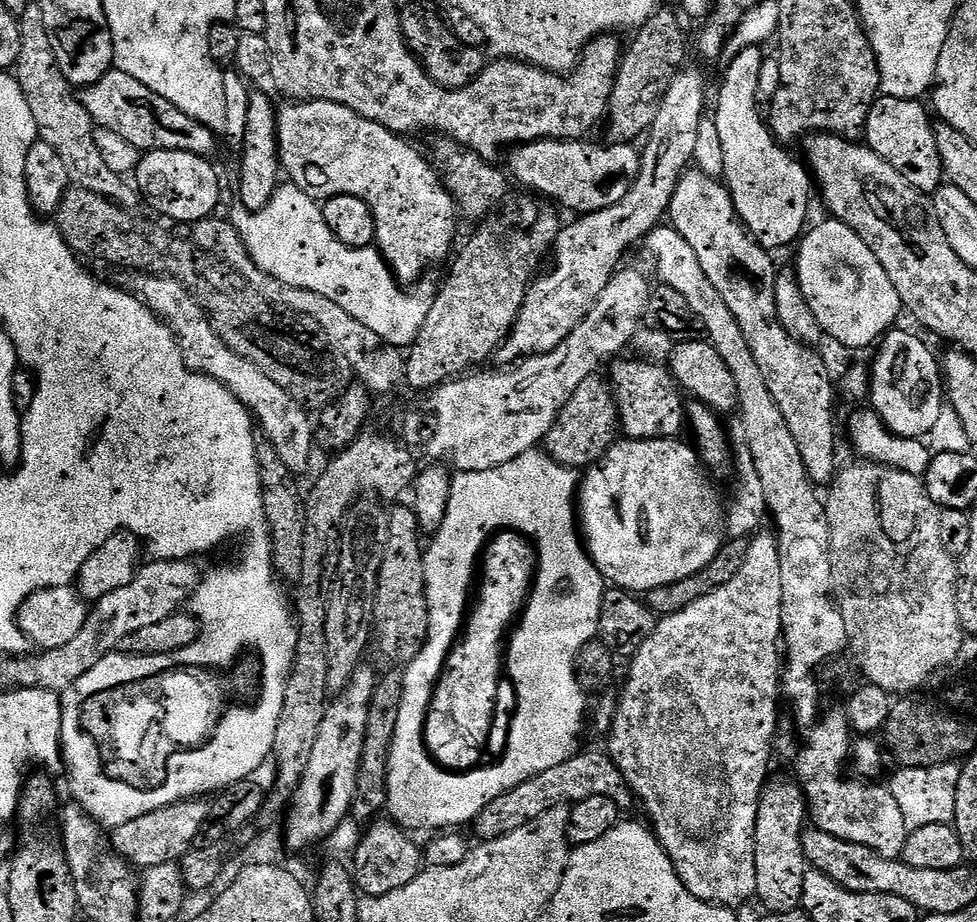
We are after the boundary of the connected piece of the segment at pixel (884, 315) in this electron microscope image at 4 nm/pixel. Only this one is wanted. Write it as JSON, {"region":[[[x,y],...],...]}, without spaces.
{"region":[[[827,219],[817,228],[809,227],[799,241],[795,278],[810,313],[829,341],[837,340],[844,348],[871,349],[895,325],[892,323],[900,312],[902,316],[898,290],[894,290],[894,282],[882,270],[882,262],[874,258],[870,246],[841,220]]]}

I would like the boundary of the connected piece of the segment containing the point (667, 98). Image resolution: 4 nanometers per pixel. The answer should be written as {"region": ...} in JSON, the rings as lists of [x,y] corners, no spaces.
{"region":[[[691,66],[682,68],[678,75],[671,80],[666,94],[663,96],[662,104],[659,106],[658,115],[646,134],[645,148],[642,148],[640,157],[639,173],[634,183],[627,191],[621,202],[612,207],[604,207],[600,211],[585,213],[577,217],[570,226],[565,225],[556,236],[552,252],[556,254],[554,270],[543,276],[539,275],[528,288],[527,296],[516,316],[515,323],[505,337],[499,348],[496,349],[495,363],[500,366],[510,366],[525,357],[538,356],[548,353],[585,318],[587,312],[594,305],[600,292],[606,288],[614,273],[621,265],[620,261],[628,248],[636,242],[640,243],[647,239],[648,233],[652,232],[667,215],[670,202],[673,200],[674,190],[680,177],[689,167],[688,162],[700,146],[700,126],[704,119],[704,78],[701,72]]]}

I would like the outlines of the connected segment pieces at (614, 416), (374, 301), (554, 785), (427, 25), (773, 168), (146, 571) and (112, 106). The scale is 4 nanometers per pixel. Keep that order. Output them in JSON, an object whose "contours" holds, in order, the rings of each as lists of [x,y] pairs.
{"contours":[[[[595,374],[586,378],[584,382],[573,392],[573,396],[566,402],[560,415],[553,422],[551,430],[546,437],[546,452],[558,464],[573,470],[584,470],[589,466],[602,460],[608,455],[609,448],[618,440],[618,413],[616,401],[612,398],[611,387],[606,383],[600,374]]],[[[291,182],[281,183],[261,209],[257,212],[249,211],[242,216],[244,217],[238,220],[238,227],[244,249],[251,254],[252,261],[262,271],[275,280],[282,281],[289,289],[314,290],[314,294],[327,293],[332,300],[344,300],[344,308],[355,313],[360,320],[367,321],[381,336],[387,336],[388,340],[396,343],[411,340],[413,332],[422,326],[422,322],[426,322],[426,314],[430,314],[430,306],[434,306],[438,291],[437,281],[421,278],[405,290],[375,247],[347,248],[345,244],[338,242],[338,238],[334,238],[334,234],[326,226],[323,207],[298,185]]],[[[607,751],[583,752],[575,754],[563,760],[558,766],[550,766],[550,770],[542,770],[538,775],[532,776],[518,787],[503,792],[500,797],[494,798],[476,816],[474,827],[476,827],[476,840],[483,842],[493,840],[499,836],[510,834],[510,830],[518,830],[534,818],[546,814],[546,810],[571,806],[582,802],[591,796],[605,796],[616,803],[621,810],[627,810],[634,804],[634,793],[624,781],[624,775],[618,770]]],[[[428,4],[403,5],[403,7],[400,8],[400,29],[404,32],[404,41],[408,43],[408,51],[423,64],[424,71],[428,73],[428,77],[435,82],[435,84],[441,84],[444,88],[461,88],[462,86],[466,86],[485,66],[485,53],[483,51],[480,53],[476,48],[467,48],[467,46],[452,33],[451,26]]],[[[757,46],[742,49],[727,63],[712,119],[718,129],[716,147],[722,160],[721,177],[731,195],[736,217],[756,243],[775,250],[794,244],[805,231],[812,178],[807,167],[783,149],[758,112],[756,90],[765,59],[762,51]]],[[[152,560],[143,563],[136,571],[135,578],[126,586],[111,591],[90,608],[88,618],[81,628],[65,646],[45,649],[39,653],[38,660],[24,664],[16,662],[8,665],[2,672],[3,680],[8,686],[22,688],[44,688],[63,692],[76,678],[86,674],[90,668],[100,662],[109,651],[115,651],[119,644],[131,633],[147,628],[177,613],[187,594],[195,589],[196,570],[191,561]]],[[[108,71],[100,81],[83,89],[78,99],[99,129],[104,129],[115,139],[117,136],[118,139],[125,140],[132,148],[140,148],[141,153],[178,150],[205,158],[214,157],[217,133],[213,129],[182,114],[170,102],[166,102],[125,72]]]]}

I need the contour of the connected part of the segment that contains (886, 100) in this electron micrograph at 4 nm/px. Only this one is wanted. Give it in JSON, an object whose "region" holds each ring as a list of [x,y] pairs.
{"region":[[[881,94],[872,103],[862,132],[863,135],[868,135],[867,147],[872,148],[874,154],[878,154],[886,162],[890,162],[890,166],[894,166],[894,170],[898,170],[898,174],[902,174],[902,178],[910,182],[910,186],[914,186],[919,192],[932,194],[942,184],[945,175],[935,145],[934,124],[933,121],[928,121],[929,109],[924,109],[922,105],[920,100]]]}

